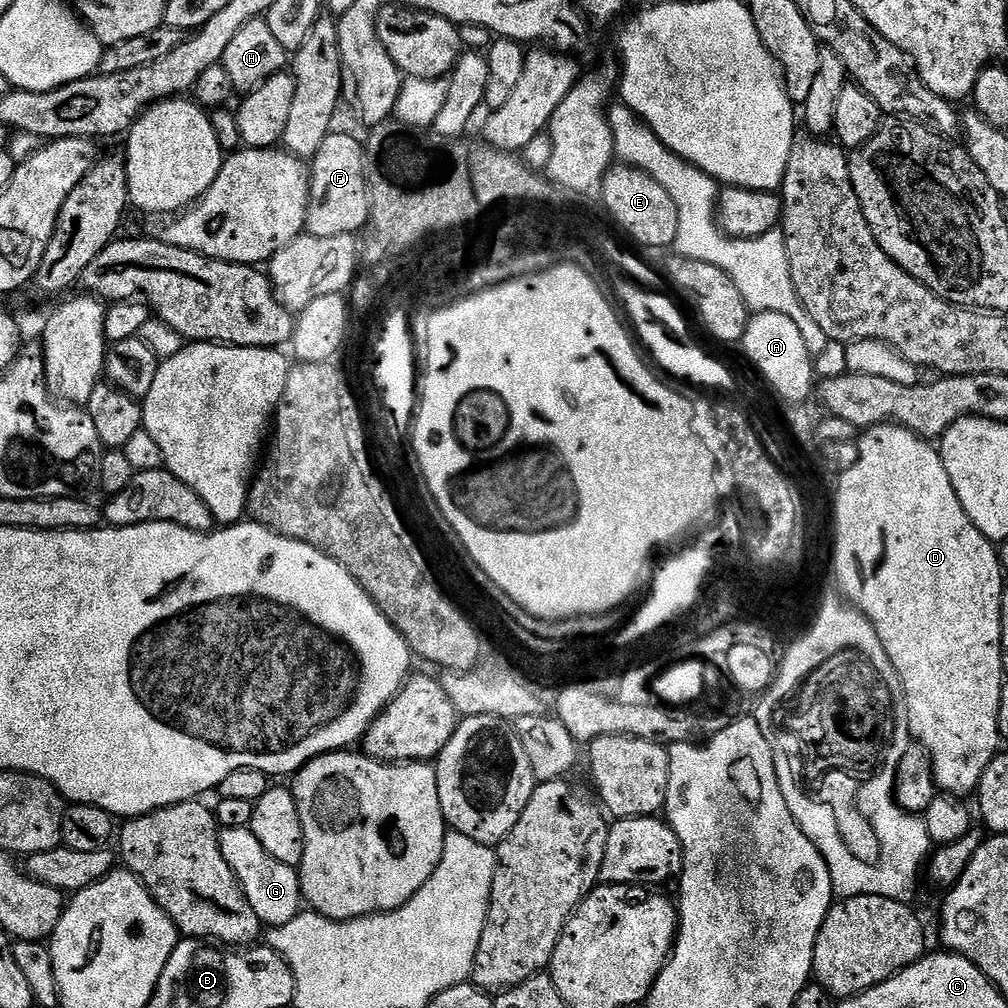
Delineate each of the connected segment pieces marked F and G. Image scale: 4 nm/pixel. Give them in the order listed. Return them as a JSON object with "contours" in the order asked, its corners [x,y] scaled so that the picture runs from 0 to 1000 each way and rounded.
{"contours":[[[[330,129],[315,145],[315,153],[308,160],[310,195],[306,198],[304,230],[315,236],[331,236],[335,232],[353,232],[365,221],[367,192],[365,170],[361,164],[361,143],[345,131]]],[[[249,820],[218,821],[218,842],[220,851],[224,851],[224,859],[228,859],[244,887],[244,895],[252,899],[252,907],[256,907],[259,918],[275,921],[300,904],[297,864],[276,855],[274,851],[268,851],[268,847],[260,843],[260,835],[252,831]]]]}

